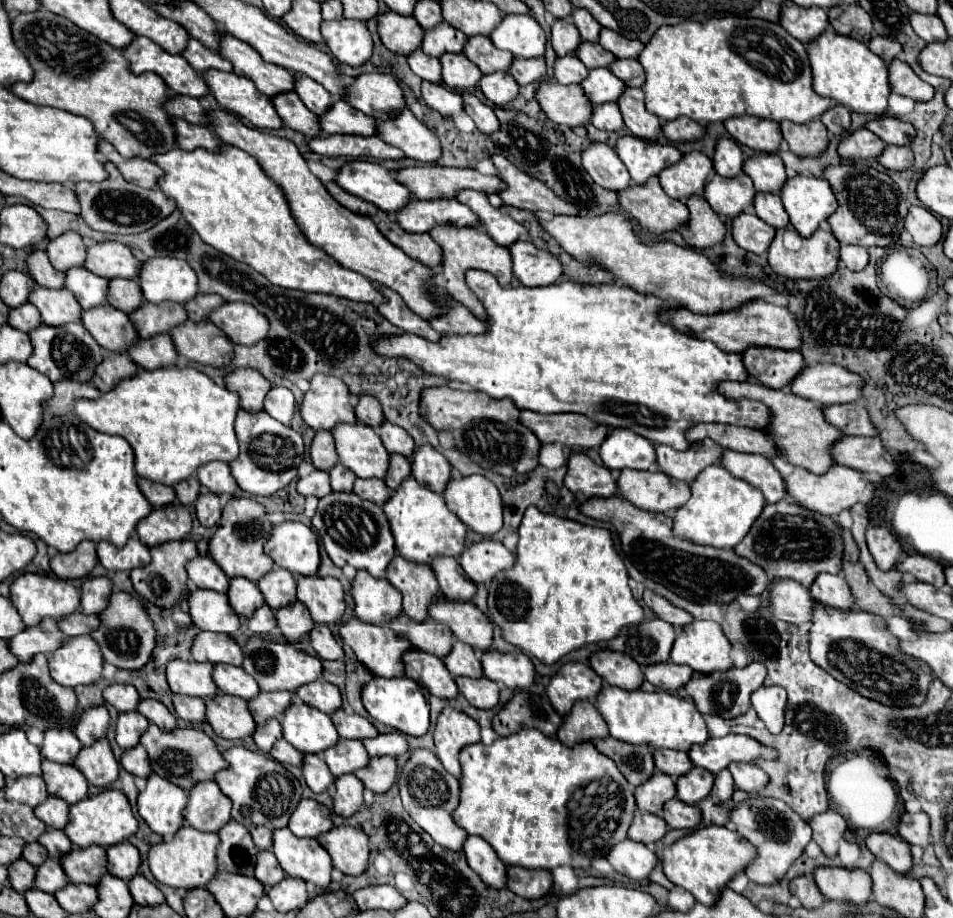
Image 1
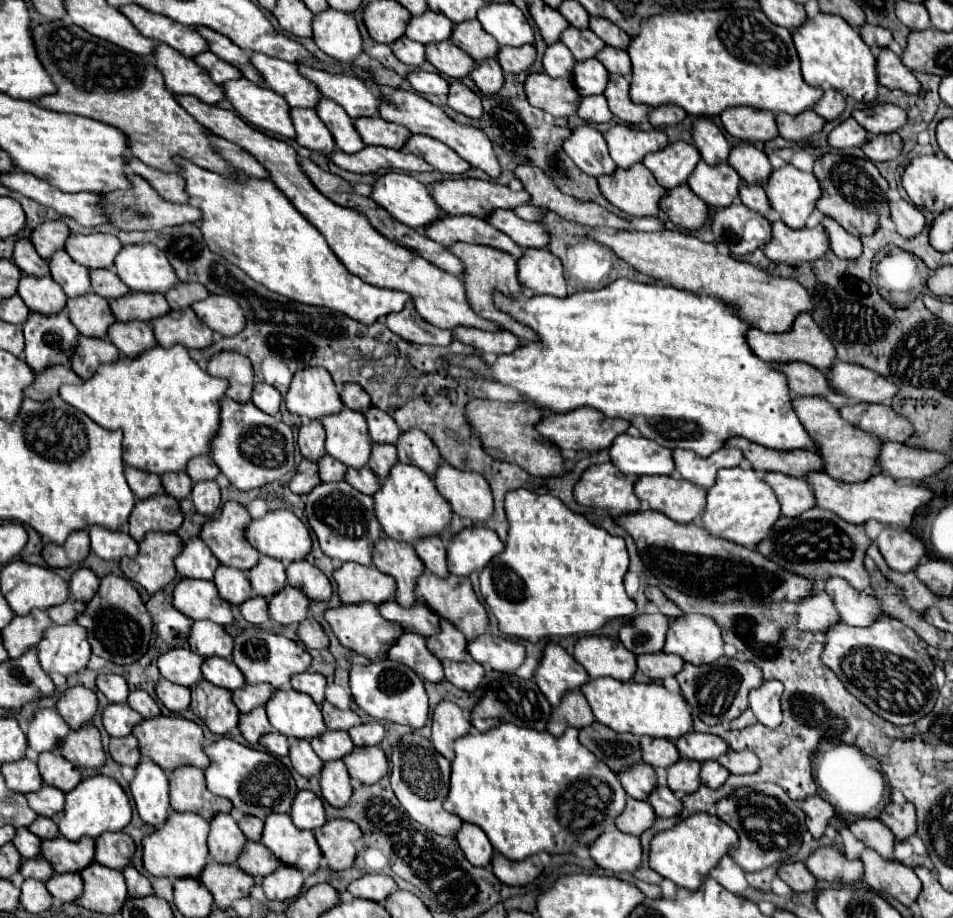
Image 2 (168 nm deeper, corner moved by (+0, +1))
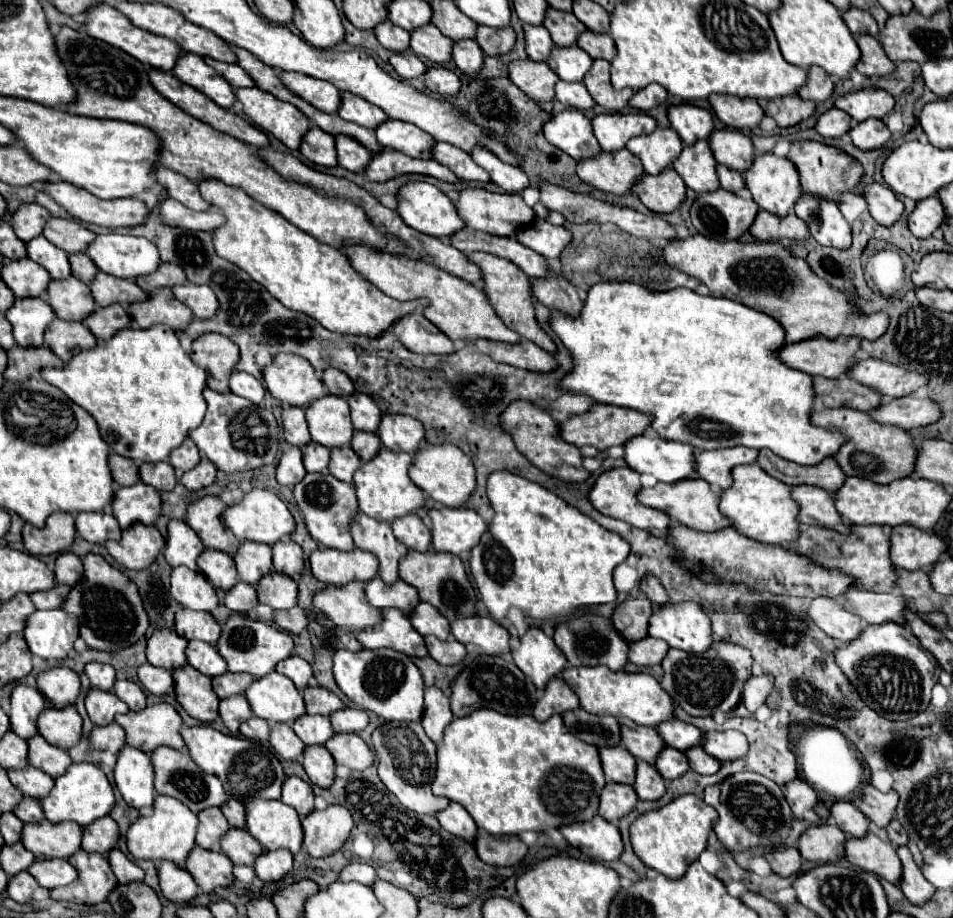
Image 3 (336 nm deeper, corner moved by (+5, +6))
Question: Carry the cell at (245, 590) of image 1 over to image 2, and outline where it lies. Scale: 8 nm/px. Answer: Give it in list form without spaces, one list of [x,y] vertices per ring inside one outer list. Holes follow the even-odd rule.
[[[218,566],[214,584],[216,584],[220,596],[230,604],[244,604],[246,600],[252,598],[252,586],[250,586],[248,574],[242,570]]]

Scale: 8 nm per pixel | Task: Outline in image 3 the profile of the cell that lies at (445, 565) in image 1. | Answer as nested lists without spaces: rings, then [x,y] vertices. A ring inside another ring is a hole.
[[[415,513],[397,517],[395,525],[391,523],[391,527],[395,527],[395,537],[409,549],[427,551],[431,547],[431,531]]]

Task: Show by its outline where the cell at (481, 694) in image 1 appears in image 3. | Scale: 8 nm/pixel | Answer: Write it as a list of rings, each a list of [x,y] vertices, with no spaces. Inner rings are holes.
[[[427,635],[425,645],[427,645],[429,655],[441,665],[457,665],[465,657],[465,645],[461,645],[455,639],[441,641],[441,639],[433,637],[433,635]]]

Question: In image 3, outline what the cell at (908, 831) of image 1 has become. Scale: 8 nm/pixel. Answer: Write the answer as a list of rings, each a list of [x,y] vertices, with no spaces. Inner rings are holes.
[[[865,785],[861,797],[853,799],[853,803],[869,821],[873,821],[877,827],[885,827],[897,807],[897,793],[881,793],[873,785]]]

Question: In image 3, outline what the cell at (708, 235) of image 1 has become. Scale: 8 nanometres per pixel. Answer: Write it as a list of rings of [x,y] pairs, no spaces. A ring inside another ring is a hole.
[[[667,167],[659,175],[643,173],[633,185],[633,195],[637,195],[653,213],[671,213],[685,199],[685,183],[671,167]]]

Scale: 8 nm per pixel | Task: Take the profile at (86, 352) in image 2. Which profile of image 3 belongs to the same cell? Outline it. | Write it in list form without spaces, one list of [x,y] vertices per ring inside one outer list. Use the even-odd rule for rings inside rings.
[[[53,319],[45,329],[45,345],[49,345],[61,361],[69,361],[77,351],[91,349],[95,345],[93,333],[79,321]]]

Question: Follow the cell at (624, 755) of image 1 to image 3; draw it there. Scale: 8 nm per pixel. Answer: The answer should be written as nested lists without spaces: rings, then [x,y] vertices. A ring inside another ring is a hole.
[[[573,709],[563,713],[563,723],[573,735],[577,735],[585,743],[593,743],[595,747],[613,747],[613,745],[619,745],[621,741],[619,723],[611,715],[593,715],[593,713],[587,713],[585,709]]]

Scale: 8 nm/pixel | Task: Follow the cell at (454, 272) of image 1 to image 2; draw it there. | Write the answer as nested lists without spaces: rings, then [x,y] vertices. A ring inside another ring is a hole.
[[[458,242],[458,244],[452,244],[448,248],[456,258],[460,258],[460,262],[464,264],[464,274],[462,274],[462,282],[466,286],[466,298],[470,302],[470,308],[486,318],[486,320],[492,320],[496,326],[516,334],[520,340],[534,340],[534,334],[524,328],[524,324],[518,324],[514,322],[512,316],[506,316],[504,312],[498,312],[494,308],[494,300],[490,296],[490,292],[494,288],[498,288],[500,292],[506,292],[506,296],[520,296],[520,282],[516,278],[516,258],[512,254],[506,254],[498,248],[492,248],[492,246],[482,246],[482,244],[466,244],[466,242]]]

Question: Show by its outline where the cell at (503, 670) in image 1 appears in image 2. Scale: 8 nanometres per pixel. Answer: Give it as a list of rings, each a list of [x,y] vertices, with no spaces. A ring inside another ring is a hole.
[[[482,634],[476,640],[468,642],[470,656],[480,662],[488,664],[496,672],[510,674],[522,666],[526,658],[526,650],[518,642],[506,642],[504,638],[496,638],[490,634]]]

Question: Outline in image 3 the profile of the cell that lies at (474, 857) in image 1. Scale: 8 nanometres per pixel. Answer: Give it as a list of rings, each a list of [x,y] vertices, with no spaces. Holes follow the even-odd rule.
[[[451,801],[443,811],[437,813],[437,821],[443,829],[453,835],[461,835],[463,839],[473,841],[473,835],[477,835],[477,825],[473,823],[473,817],[455,801]]]

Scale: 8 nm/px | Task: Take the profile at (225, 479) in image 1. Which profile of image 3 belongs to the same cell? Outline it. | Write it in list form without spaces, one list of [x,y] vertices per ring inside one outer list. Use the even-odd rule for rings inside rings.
[[[187,437],[179,447],[175,447],[175,449],[171,451],[169,457],[171,457],[171,465],[173,465],[175,469],[189,471],[191,467],[195,467],[195,465],[199,463],[201,453],[199,453],[197,445]]]

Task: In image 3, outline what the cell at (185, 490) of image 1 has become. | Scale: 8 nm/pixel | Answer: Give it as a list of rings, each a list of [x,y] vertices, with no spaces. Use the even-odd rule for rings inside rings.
[[[141,463],[139,465],[141,481],[155,487],[157,491],[171,491],[175,487],[175,471],[171,463]]]

